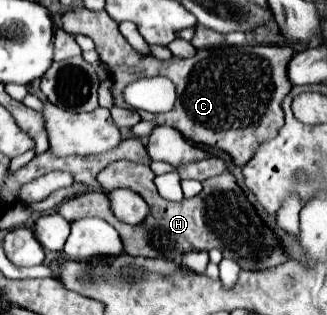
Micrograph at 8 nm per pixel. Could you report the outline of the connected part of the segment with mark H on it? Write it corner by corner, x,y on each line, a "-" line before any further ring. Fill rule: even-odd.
115,161
107,165
99,173
99,183
105,191
113,191
117,187
127,187
143,195
143,199
149,205
149,215
139,225
127,225
119,223
115,215
109,209
109,201
105,193
83,193
75,195
69,201
59,205
59,213
67,217
69,221
77,221
83,217
101,217
107,223
111,223
123,239
123,245
129,255
135,257
165,257
171,261
179,261
181,255
189,251
211,251
213,247
219,247
223,257
233,259
241,269
249,271
261,271
275,265
285,263
289,257
285,249
281,247
279,237
261,221
255,207
249,203
245,191
235,183
235,177
231,173
223,173
211,179
203,181
203,191
197,197
183,199
179,203
167,201
159,195
153,179
155,173
149,169
149,165
139,165
133,161

